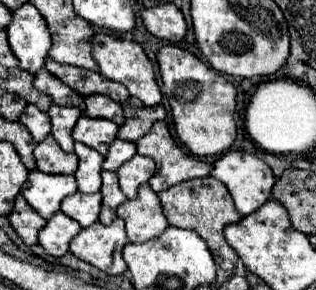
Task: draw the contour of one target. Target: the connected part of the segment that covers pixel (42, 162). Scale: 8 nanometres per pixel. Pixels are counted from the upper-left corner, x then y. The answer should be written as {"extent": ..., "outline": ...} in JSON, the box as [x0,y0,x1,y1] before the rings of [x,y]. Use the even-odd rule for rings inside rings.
{"extent":[34,136,78,174],"outline":[[[46,136],[44,142],[36,144],[34,156],[38,170],[46,174],[74,174],[78,166],[78,156],[74,152],[66,154],[54,136]]]}

